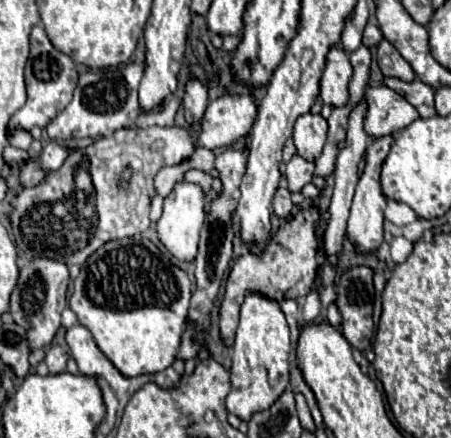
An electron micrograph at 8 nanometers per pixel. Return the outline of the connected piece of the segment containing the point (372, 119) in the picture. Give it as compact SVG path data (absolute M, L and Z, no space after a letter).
M384 85L368 87L364 93L364 103L364 131L370 137L394 135L418 119L416 109L402 95Z

